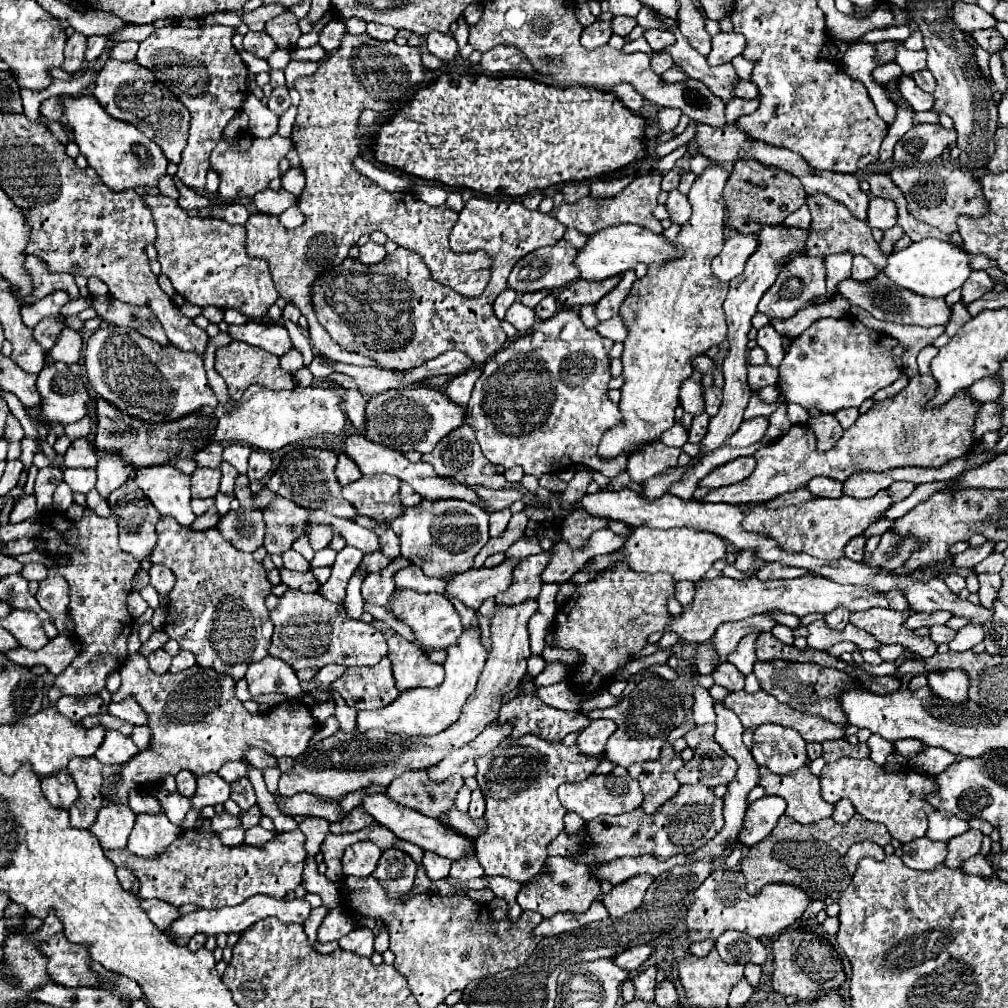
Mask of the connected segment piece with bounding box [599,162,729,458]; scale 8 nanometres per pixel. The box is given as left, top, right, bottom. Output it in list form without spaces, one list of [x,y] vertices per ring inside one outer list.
[[[715,162],[695,178],[689,192],[693,214],[675,240],[675,246],[687,254],[663,266],[651,264],[647,276],[633,284],[629,298],[621,306],[619,314],[629,328],[623,350],[623,376],[627,382],[621,388],[619,402],[625,422],[611,428],[601,438],[601,458],[613,458],[631,444],[635,444],[633,452],[637,452],[645,444],[659,440],[661,432],[673,426],[675,408],[679,404],[679,384],[693,372],[689,358],[703,354],[711,346],[719,346],[727,338],[721,306],[729,284],[717,280],[711,272],[711,260],[723,248],[723,186],[727,178],[729,172]]]

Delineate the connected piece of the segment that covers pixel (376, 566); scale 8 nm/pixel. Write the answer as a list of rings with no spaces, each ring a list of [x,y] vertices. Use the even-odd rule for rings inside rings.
[[[373,552],[373,554],[369,554],[369,556],[363,558],[363,562],[361,562],[359,568],[365,568],[367,572],[375,572],[375,570],[383,570],[389,562],[391,562],[391,558],[385,556],[383,552]]]

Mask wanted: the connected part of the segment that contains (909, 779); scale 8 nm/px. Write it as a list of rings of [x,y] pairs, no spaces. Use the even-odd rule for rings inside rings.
[[[841,758],[837,762],[825,764],[819,778],[821,778],[821,796],[825,802],[835,804],[841,798],[849,798],[863,818],[885,824],[889,834],[903,844],[925,836],[927,816],[935,810],[927,802],[927,796],[937,792],[937,782],[933,776],[919,774],[911,766],[887,772],[883,766],[877,766],[871,758],[863,760]]]

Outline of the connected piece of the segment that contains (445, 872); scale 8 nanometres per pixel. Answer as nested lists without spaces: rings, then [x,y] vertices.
[[[425,852],[425,856],[423,856],[423,866],[425,866],[427,876],[429,876],[431,880],[441,880],[441,878],[447,878],[447,876],[449,876],[451,862],[449,862],[449,858],[443,858],[443,856],[439,856],[439,854]]]

